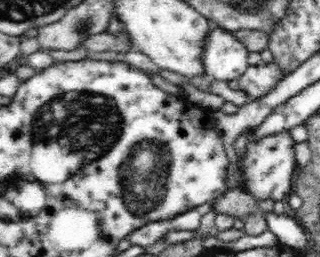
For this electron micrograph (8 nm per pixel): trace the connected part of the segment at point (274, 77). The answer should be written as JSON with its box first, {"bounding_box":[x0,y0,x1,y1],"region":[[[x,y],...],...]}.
{"bounding_box":[238,62,283,99],"region":[[[275,62],[259,65],[249,65],[245,72],[238,77],[239,89],[249,98],[260,99],[269,94],[283,80],[283,71]]]}

